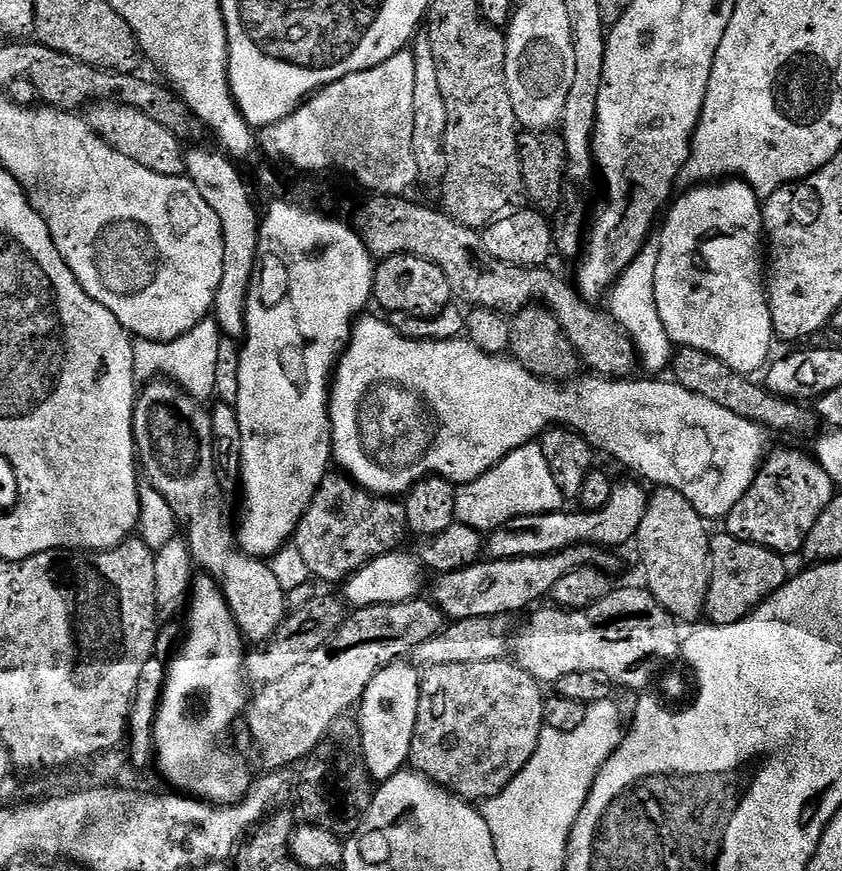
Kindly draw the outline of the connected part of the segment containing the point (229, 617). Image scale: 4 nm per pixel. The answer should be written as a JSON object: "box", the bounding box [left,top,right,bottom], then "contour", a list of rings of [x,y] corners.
{"box":[152,575,254,806],"contour":[[[197,575],[190,592],[192,609],[188,612],[188,630],[186,626],[186,635],[174,652],[176,657],[167,661],[164,688],[152,727],[154,760],[156,764],[160,763],[161,774],[176,787],[173,789],[217,806],[227,806],[244,799],[254,783],[254,776],[248,773],[247,766],[234,753],[220,748],[224,732],[232,728],[232,716],[244,708],[244,696],[236,691],[246,684],[246,640],[221,585],[211,575]]]}

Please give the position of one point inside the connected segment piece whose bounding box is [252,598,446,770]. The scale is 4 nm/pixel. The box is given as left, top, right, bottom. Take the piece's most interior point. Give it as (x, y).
(291, 717)

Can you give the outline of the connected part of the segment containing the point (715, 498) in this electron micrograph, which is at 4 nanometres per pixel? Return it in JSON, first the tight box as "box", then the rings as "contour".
{"box":[330,315,766,521],"contour":[[[365,315],[355,321],[352,337],[346,341],[346,347],[339,357],[334,369],[334,379],[330,388],[330,411],[332,414],[332,454],[335,463],[341,464],[343,471],[351,476],[357,484],[362,485],[368,492],[375,492],[377,496],[389,498],[400,498],[409,493],[420,480],[431,476],[451,480],[456,486],[469,484],[482,474],[486,474],[498,461],[506,458],[514,450],[522,445],[543,437],[544,433],[553,426],[563,426],[581,433],[585,440],[592,445],[593,449],[601,453],[609,452],[620,464],[633,468],[637,477],[643,478],[649,485],[662,488],[673,488],[683,494],[698,510],[698,514],[709,521],[727,517],[735,504],[750,490],[760,465],[766,455],[764,448],[765,429],[753,421],[740,418],[732,414],[722,406],[707,401],[690,390],[684,389],[682,385],[668,378],[644,378],[648,380],[636,380],[637,378],[613,378],[610,376],[598,376],[595,374],[577,375],[559,384],[551,380],[544,380],[534,373],[528,372],[516,360],[504,354],[493,354],[484,352],[477,344],[467,338],[454,340],[412,340],[409,336],[403,336],[396,331],[387,319],[375,320],[374,317]]]}

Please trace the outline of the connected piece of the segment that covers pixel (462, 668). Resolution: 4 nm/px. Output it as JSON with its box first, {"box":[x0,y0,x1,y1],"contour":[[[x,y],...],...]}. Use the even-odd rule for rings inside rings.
{"box":[411,658,546,802],"contour":[[[508,658],[490,662],[454,662],[427,669],[420,686],[411,767],[433,784],[439,784],[462,800],[483,802],[502,794],[502,790],[506,790],[514,778],[518,778],[518,774],[538,750],[540,735],[546,727],[546,693],[543,691],[545,689],[540,681]]]}

